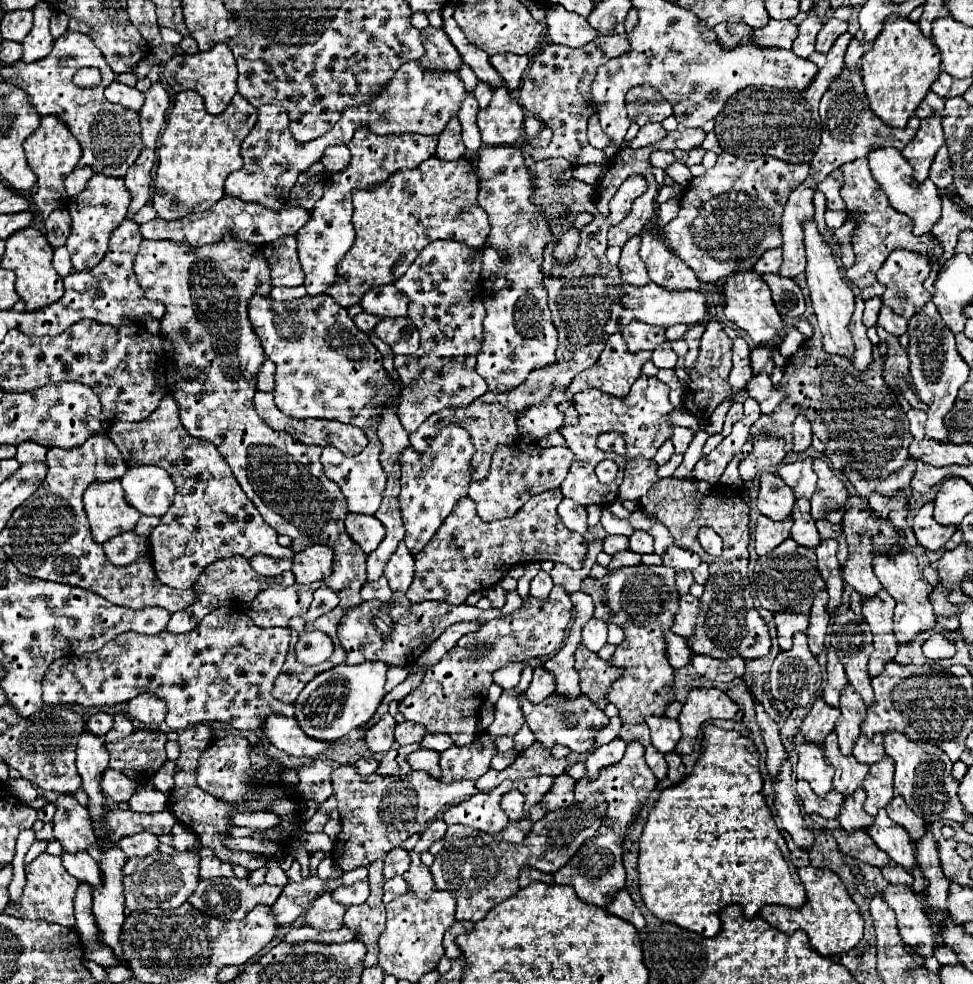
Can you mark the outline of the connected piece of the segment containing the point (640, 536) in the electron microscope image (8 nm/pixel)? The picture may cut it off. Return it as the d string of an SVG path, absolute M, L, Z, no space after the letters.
M634 531L630 535L630 549L636 553L652 553L652 537L646 531Z

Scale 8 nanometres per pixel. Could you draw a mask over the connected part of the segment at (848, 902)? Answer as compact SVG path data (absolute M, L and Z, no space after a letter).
M800 867L798 875L800 875L800 883L806 889L806 899L808 899L806 905L800 909L790 909L782 905L766 905L760 911L762 919L766 919L774 929L788 935L792 935L798 929L806 931L810 937L812 949L824 957L846 953L852 947L856 947L858 941L862 939L864 919L856 903L848 895L844 883L840 881L840 877L830 869L818 869L818 867Z

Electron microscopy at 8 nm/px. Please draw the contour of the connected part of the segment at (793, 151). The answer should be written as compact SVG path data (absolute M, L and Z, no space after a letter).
M844 33L840 35L840 39L836 39L832 49L828 51L828 63L820 69L816 83L812 83L812 87L808 87L804 95L792 95L792 91L772 91L770 87L748 87L732 95L716 117L714 133L718 137L720 147L726 153L732 153L740 159L758 159L770 155L788 163L810 161L816 153L816 147L820 145L818 103L822 95L828 91L830 83L836 77L840 77L844 67L844 55L850 41L850 33Z

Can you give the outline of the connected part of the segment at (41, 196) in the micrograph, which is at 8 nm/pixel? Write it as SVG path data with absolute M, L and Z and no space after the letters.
M42 117L40 127L30 135L30 139L26 139L24 151L26 151L26 159L28 159L30 169L38 177L36 185L30 191L32 201L38 207L38 211L42 213L42 217L48 219L50 213L64 207L64 203L68 199L66 189L64 189L64 177L78 167L78 161L82 157L82 149L64 121L60 121L56 117Z

